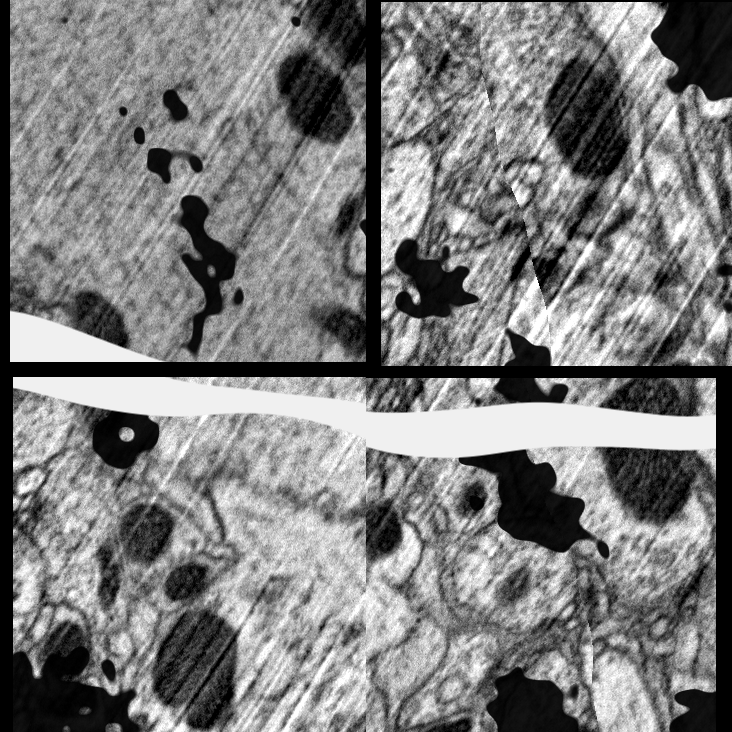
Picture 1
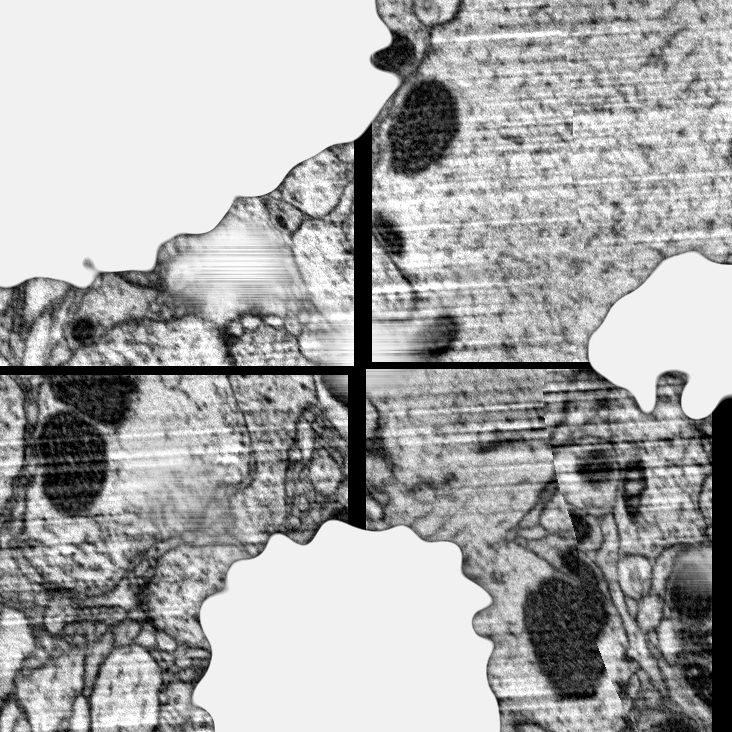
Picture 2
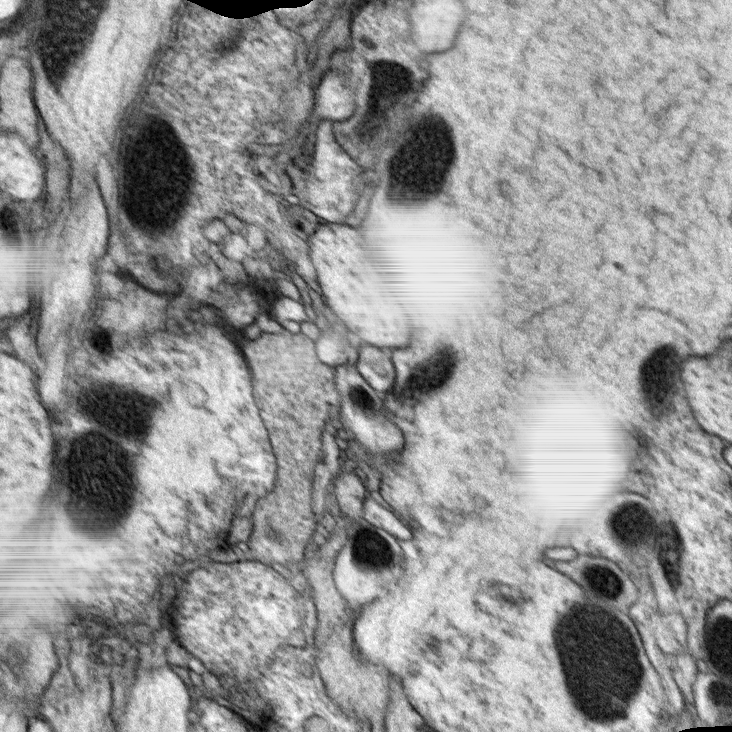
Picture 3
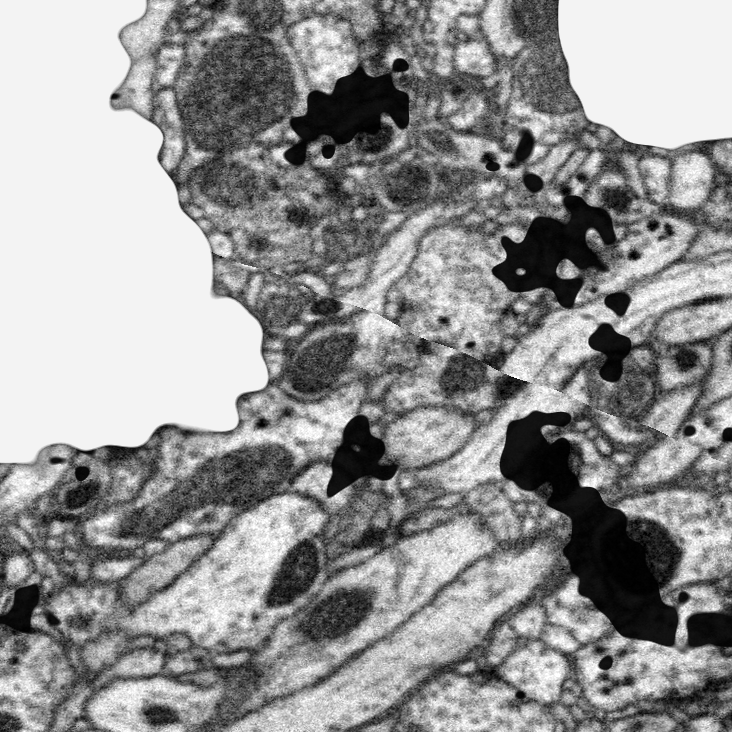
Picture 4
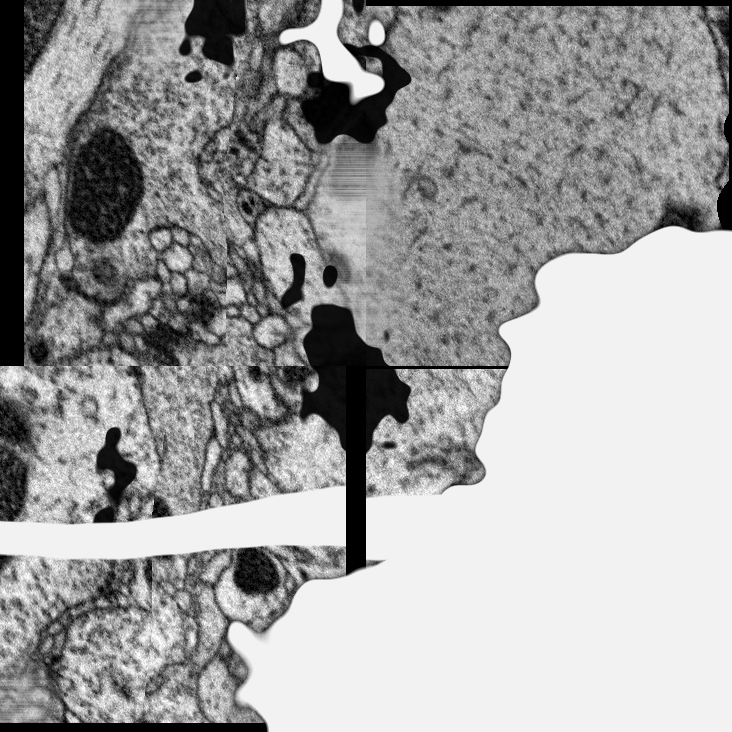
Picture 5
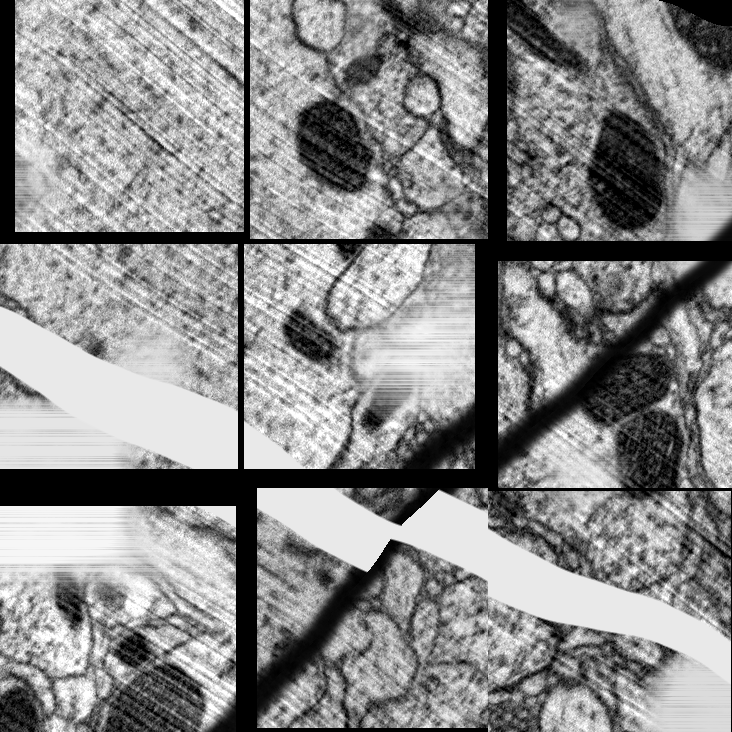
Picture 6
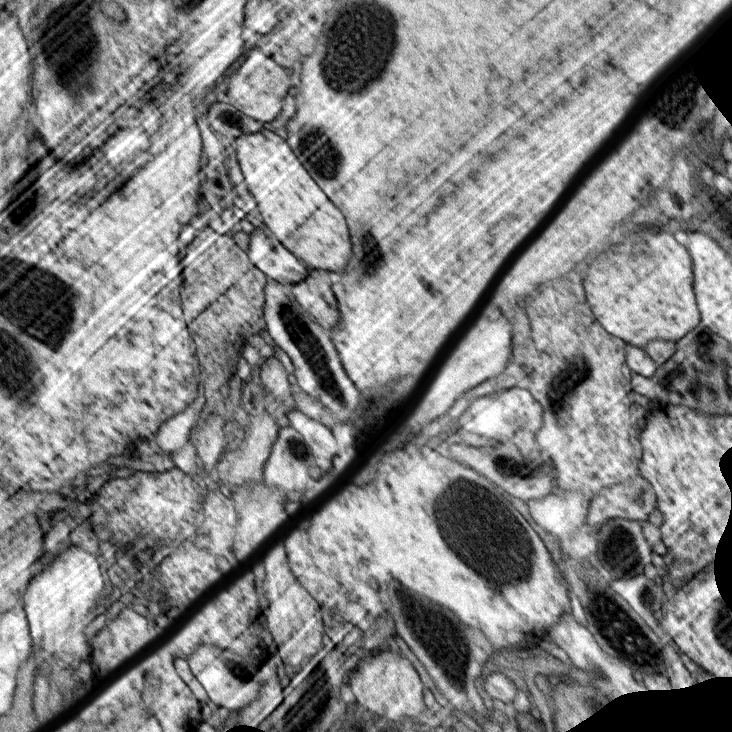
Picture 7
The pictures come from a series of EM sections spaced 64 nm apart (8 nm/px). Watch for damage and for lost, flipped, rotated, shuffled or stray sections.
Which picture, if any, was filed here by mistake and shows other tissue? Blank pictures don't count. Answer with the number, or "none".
4

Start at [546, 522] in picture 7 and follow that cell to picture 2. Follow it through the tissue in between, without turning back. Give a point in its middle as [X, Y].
[634, 575]

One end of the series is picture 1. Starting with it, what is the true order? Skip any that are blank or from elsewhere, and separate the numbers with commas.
1, 5, 3, 2, 6, 7

